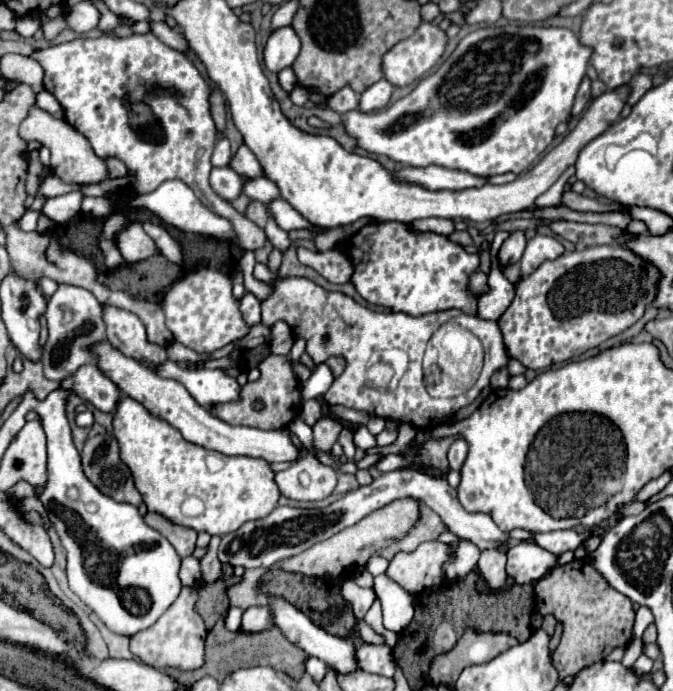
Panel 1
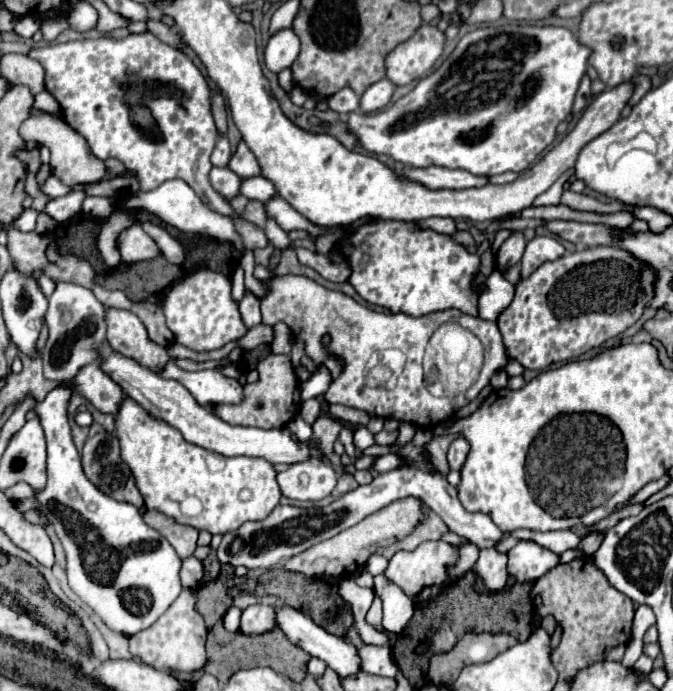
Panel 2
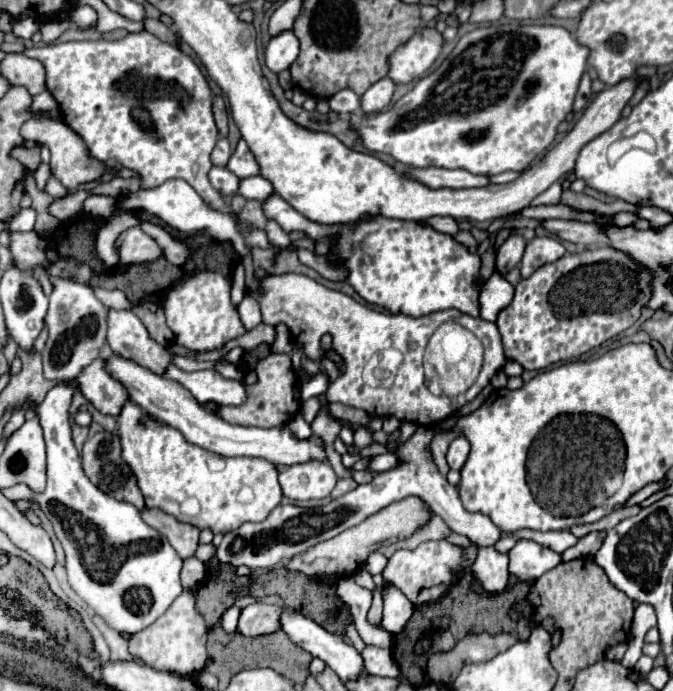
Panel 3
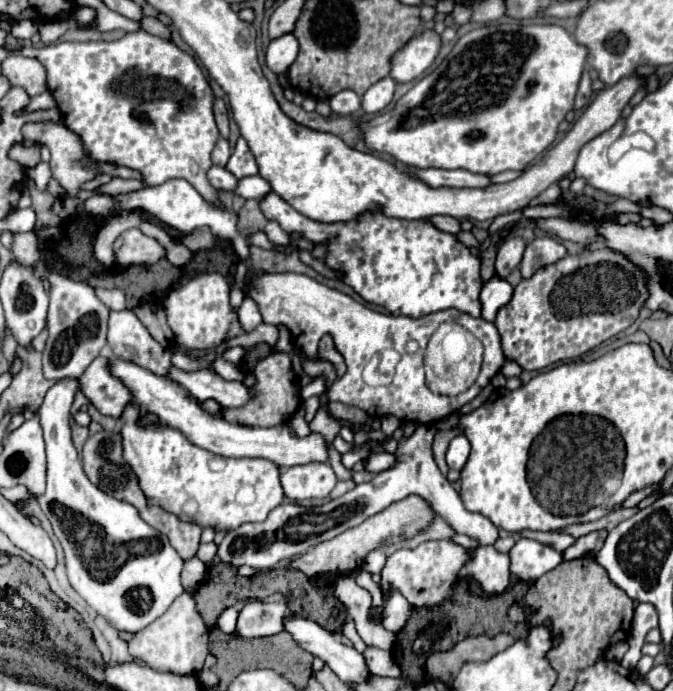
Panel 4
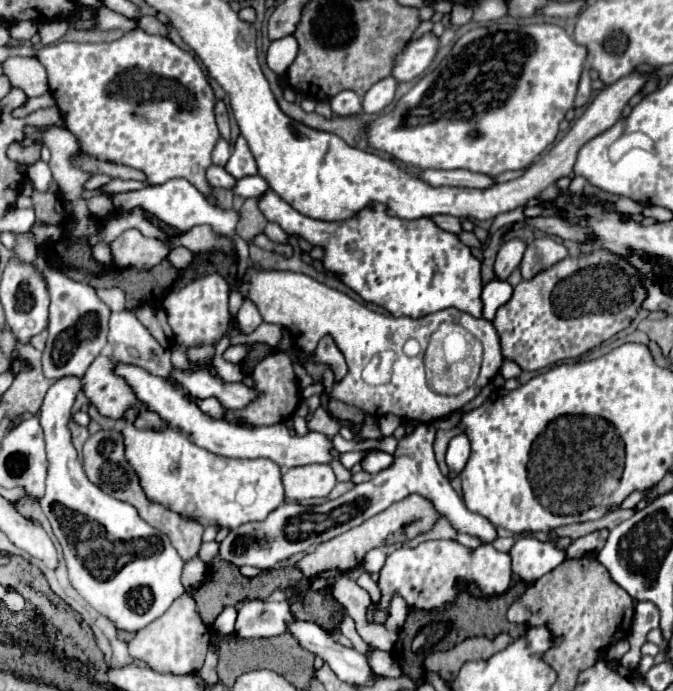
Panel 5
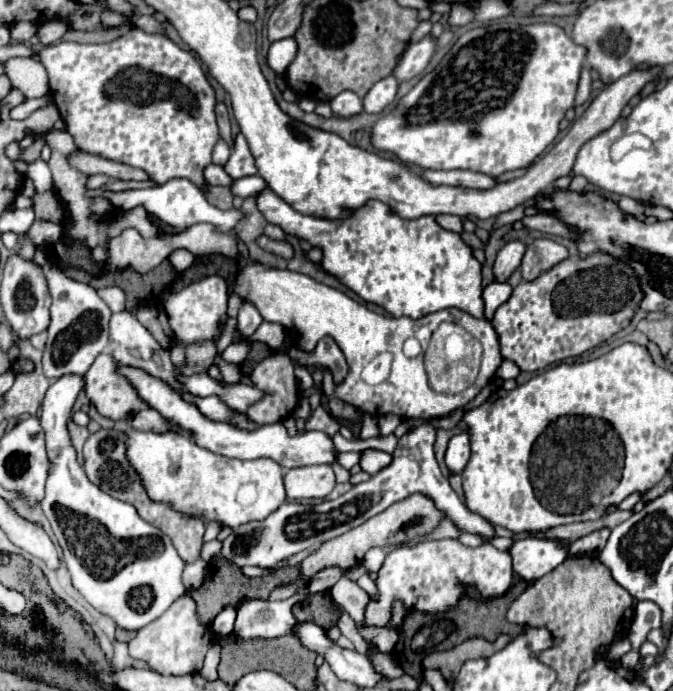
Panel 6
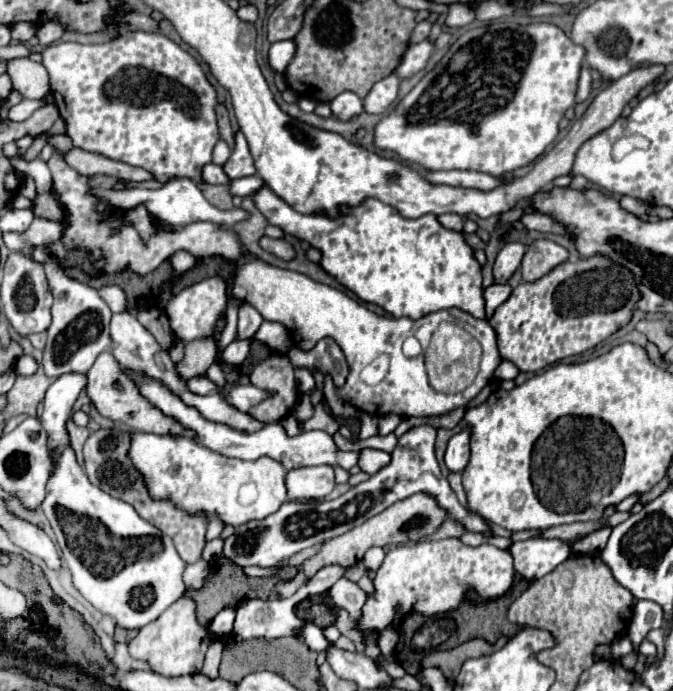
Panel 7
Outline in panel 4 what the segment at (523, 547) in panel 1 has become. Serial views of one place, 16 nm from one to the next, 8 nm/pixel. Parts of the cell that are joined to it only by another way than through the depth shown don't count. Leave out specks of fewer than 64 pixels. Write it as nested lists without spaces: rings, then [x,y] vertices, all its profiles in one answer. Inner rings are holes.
[[[520,538],[509,551],[510,572],[532,584],[562,562],[562,554],[536,540]]]

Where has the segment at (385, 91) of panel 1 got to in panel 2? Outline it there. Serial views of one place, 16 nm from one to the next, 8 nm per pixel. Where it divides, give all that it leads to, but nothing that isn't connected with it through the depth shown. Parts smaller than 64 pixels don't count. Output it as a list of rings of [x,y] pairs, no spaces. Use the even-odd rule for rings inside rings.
[[[382,78],[380,82],[372,84],[362,96],[360,96],[360,110],[370,114],[370,112],[378,112],[382,108],[386,108],[390,104],[394,92],[394,84],[386,78]]]

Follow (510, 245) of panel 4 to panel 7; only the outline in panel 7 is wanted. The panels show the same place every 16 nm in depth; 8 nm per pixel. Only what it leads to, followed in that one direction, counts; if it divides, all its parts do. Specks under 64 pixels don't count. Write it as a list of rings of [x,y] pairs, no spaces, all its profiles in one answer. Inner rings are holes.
[[[508,242],[498,252],[498,258],[494,262],[494,282],[504,284],[512,276],[514,270],[518,270],[522,256],[526,252],[526,246],[522,242]]]

